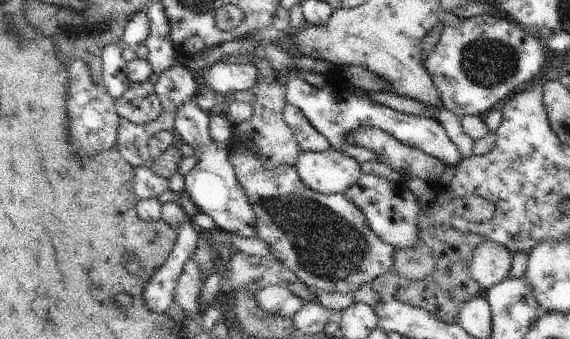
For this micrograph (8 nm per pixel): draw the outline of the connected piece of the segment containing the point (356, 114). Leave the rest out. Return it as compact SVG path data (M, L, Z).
M291 78L286 86L286 102L297 105L297 108L300 108L301 112L304 112L304 115L309 119L313 128L327 138L331 147L351 158L356 158L359 164L365 161L377 160L376 154L347 140L350 134L357 129L369 127L388 132L403 144L411 145L429 156L434 156L435 159L440 160L445 166L456 167L464 159L459 148L449 139L445 129L435 118L397 112L372 102L367 97L363 97L360 92L355 95L355 89L360 88L348 85L338 88L333 88L332 86L331 88L319 89L305 81L305 79Z

